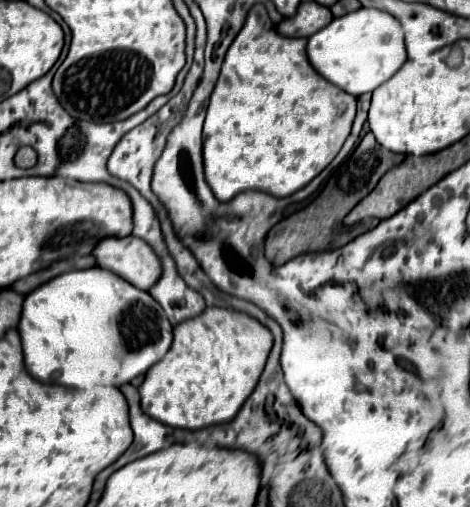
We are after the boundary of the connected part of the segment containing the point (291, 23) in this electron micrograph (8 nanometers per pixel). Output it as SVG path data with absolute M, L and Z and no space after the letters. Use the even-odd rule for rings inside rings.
M309 1L309 3L299 5L295 17L283 19L277 25L277 31L283 37L305 37L307 39L319 29L323 29L325 25L329 25L331 21L333 21L333 15L329 7L319 5L317 1Z

